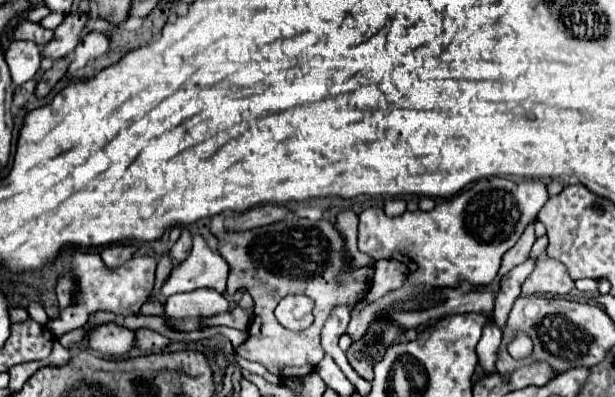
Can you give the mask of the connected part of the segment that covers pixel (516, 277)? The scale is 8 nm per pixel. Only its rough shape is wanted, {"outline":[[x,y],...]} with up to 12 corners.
{"outline":[[527,258],[501,278],[493,316],[499,328],[521,294],[535,260]]}

